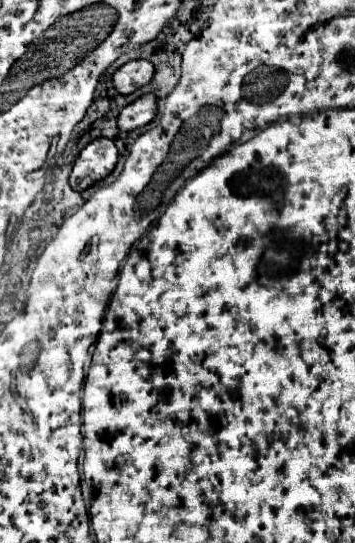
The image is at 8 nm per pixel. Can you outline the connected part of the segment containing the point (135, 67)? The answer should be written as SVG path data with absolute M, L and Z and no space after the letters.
M132 60L116 70L112 84L120 94L132 94L134 90L148 84L154 76L154 66L148 60Z

